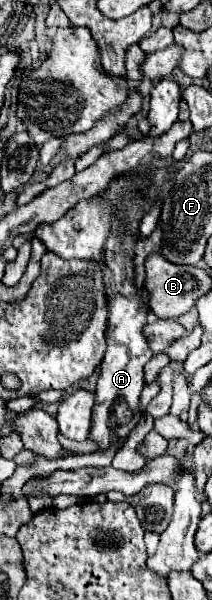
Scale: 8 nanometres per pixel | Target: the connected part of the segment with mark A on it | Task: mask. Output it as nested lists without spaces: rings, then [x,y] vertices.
[[[92,197],[86,201],[80,201],[76,207],[72,207],[62,219],[50,225],[40,225],[34,235],[46,245],[48,251],[58,253],[62,259],[92,259],[102,265],[104,271],[104,283],[106,283],[106,295],[108,295],[108,329],[106,329],[106,355],[100,365],[100,377],[96,385],[96,405],[92,413],[92,427],[90,427],[90,441],[98,445],[98,451],[110,449],[116,441],[124,439],[130,435],[130,431],[136,427],[140,417],[144,415],[140,411],[140,393],[144,389],[144,363],[152,357],[152,351],[142,335],[142,327],[148,323],[148,293],[142,289],[142,293],[136,291],[134,287],[134,265],[132,265],[132,255],[134,255],[134,245],[136,239],[130,233],[118,233],[118,219],[108,203],[104,203],[100,197]]]

